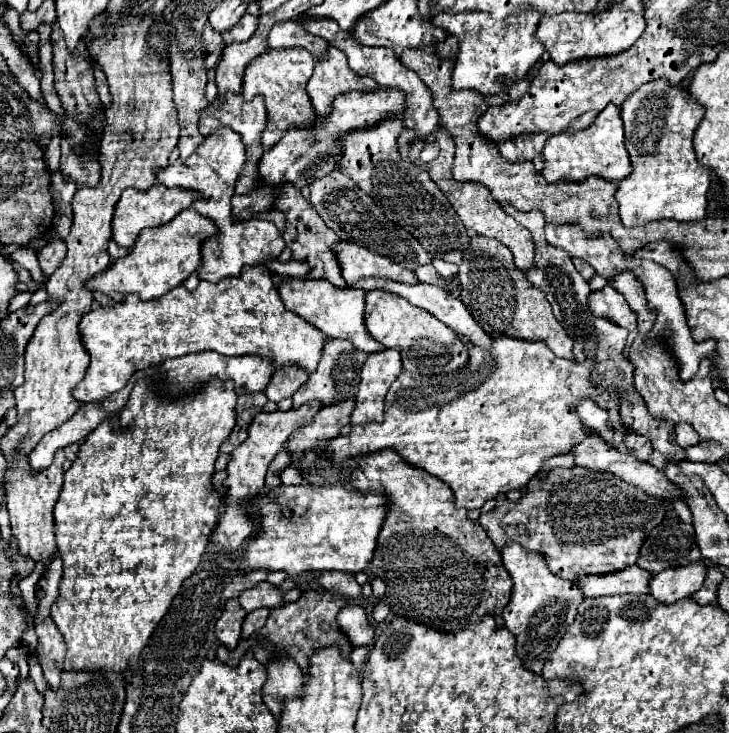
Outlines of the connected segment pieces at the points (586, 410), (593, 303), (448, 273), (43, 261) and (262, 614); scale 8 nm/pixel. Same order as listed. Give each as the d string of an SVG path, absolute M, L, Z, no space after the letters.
M580 399L576 405L574 405L574 411L576 415L580 417L582 425L594 433L598 433L604 441L612 443L614 437L616 437L616 431L614 427L610 427L610 421L608 421L608 411L602 409L598 403L594 403L592 399Z
M606 285L600 291L592 291L588 303L594 315L602 315L628 331L636 331L636 313L628 309L624 297L612 285Z
M434 259L432 265L434 265L434 269L436 269L442 277L456 277L456 273L458 273L458 265L448 263L448 261L444 261L444 259Z
M62 239L54 241L54 243L48 243L46 247L42 247L38 251L38 263L40 263L40 269L46 277L50 277L64 261L66 257L66 245Z
M256 609L252 613L246 615L244 619L244 627L242 627L242 637L250 637L254 631L262 629L266 625L266 619L268 619L268 609Z

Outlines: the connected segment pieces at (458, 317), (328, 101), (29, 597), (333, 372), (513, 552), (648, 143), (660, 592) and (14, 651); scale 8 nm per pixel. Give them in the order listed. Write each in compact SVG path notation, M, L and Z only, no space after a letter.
M370 279L370 281L360 281L356 287L366 289L366 291L372 291L372 289L386 289L386 291L390 291L390 293L396 293L396 295L404 297L406 301L410 301L412 305L430 311L436 319L440 319L442 323L446 323L448 327L452 327L458 335L466 337L472 345L484 349L484 351L492 351L492 343L494 343L494 339L492 339L492 337L490 337L490 335L488 335L488 333L486 333L486 331L474 321L474 317L468 313L468 309L464 307L464 303L462 303L458 297L446 293L446 291L440 289L440 287L426 285L426 283L418 283L418 285L402 285L402 283L390 283L390 281L374 281L374 279Z
M334 47L328 49L326 57L316 59L314 75L308 81L308 95L318 117L328 117L336 95L350 91L376 91L378 83L368 77L356 77L350 71L346 55Z
M36 563L34 571L19 581L19 588L24 600L24 604L29 610L31 617L35 617L37 613L37 600L35 596L35 587L44 572L44 567L40 563Z
M328 339L326 341L326 349L322 351L322 359L318 363L318 369L314 373L310 373L306 385L302 385L302 389L298 389L298 393L294 393L294 409L298 409L300 405L316 399L322 401L322 405L334 405L338 401L342 401L342 397L354 397L358 391L358 381L360 381L360 367L366 361L366 353L354 349L350 345L350 341L342 341L342 339Z
M506 545L502 549L502 561L514 581L512 599L504 607L502 617L506 621L506 629L516 635L516 653L520 661L528 671L540 675L550 653L558 647L562 635L574 623L578 605L584 597L576 585L550 573L538 553L530 553L520 545Z
M654 81L634 91L622 105L622 121L626 131L626 151L630 153L632 173L618 185L616 201L620 205L620 219L624 227L638 227L658 219L705 218L706 193L710 189L712 173L696 161L692 149L692 135L702 121L702 107L696 101L686 101L686 87L670 85L668 81Z
M702 561L690 563L682 569L664 569L650 579L650 595L662 603L674 603L696 593L704 583L706 565Z
M20 645L20 647L12 647L12 649L8 649L8 651L6 651L6 659L10 659L10 661L18 663L18 667L20 667L20 677L28 677L28 663L26 663L26 655L28 655L28 651L26 651L26 647L24 647L24 645Z

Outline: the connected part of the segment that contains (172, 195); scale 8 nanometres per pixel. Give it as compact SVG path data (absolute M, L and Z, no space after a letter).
M154 185L150 191L138 191L138 189L126 189L116 203L114 217L112 217L112 239L120 247L132 247L138 233L146 227L160 227L168 221L172 221L180 211L188 209L194 201L194 193L188 189L168 189L164 185Z

